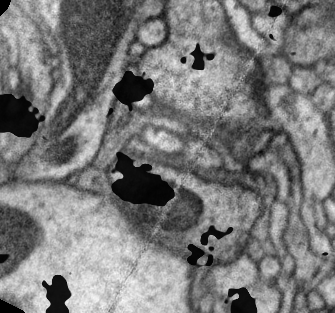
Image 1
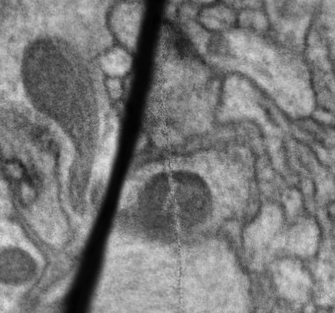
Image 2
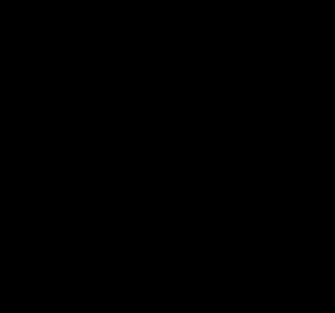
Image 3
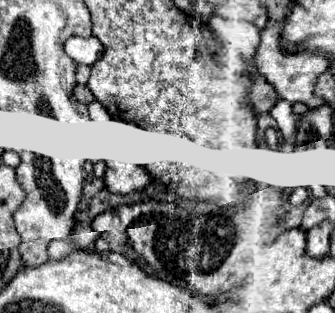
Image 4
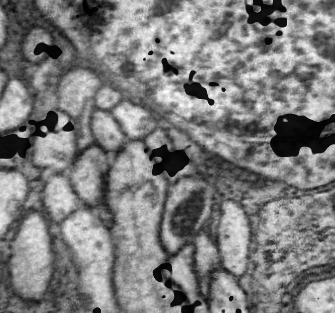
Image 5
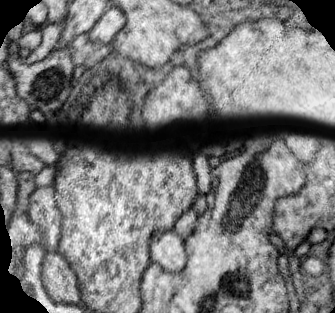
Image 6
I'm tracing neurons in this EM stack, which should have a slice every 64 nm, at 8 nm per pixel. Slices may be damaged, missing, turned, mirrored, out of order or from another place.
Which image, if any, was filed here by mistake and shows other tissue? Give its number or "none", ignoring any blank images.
5

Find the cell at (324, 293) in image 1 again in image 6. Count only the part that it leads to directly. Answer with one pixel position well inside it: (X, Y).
(35, 12)

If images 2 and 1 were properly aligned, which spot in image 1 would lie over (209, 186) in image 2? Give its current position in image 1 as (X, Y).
(205, 217)

